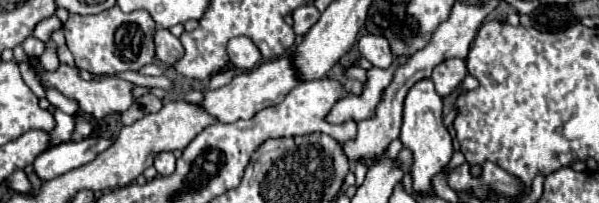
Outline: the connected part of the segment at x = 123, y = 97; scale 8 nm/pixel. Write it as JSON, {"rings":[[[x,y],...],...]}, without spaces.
{"rings":[[[39,60],[31,62],[31,68],[37,76],[37,80],[41,82],[43,88],[55,88],[59,90],[63,96],[75,100],[79,104],[79,110],[85,112],[85,114],[93,114],[95,118],[105,118],[105,116],[111,116],[115,112],[125,112],[131,102],[133,102],[133,84],[131,82],[125,82],[121,78],[111,78],[111,76],[105,76],[105,78],[99,78],[99,80],[83,80],[79,70],[75,66],[67,66],[67,64],[61,64],[55,72],[47,72]]]}

